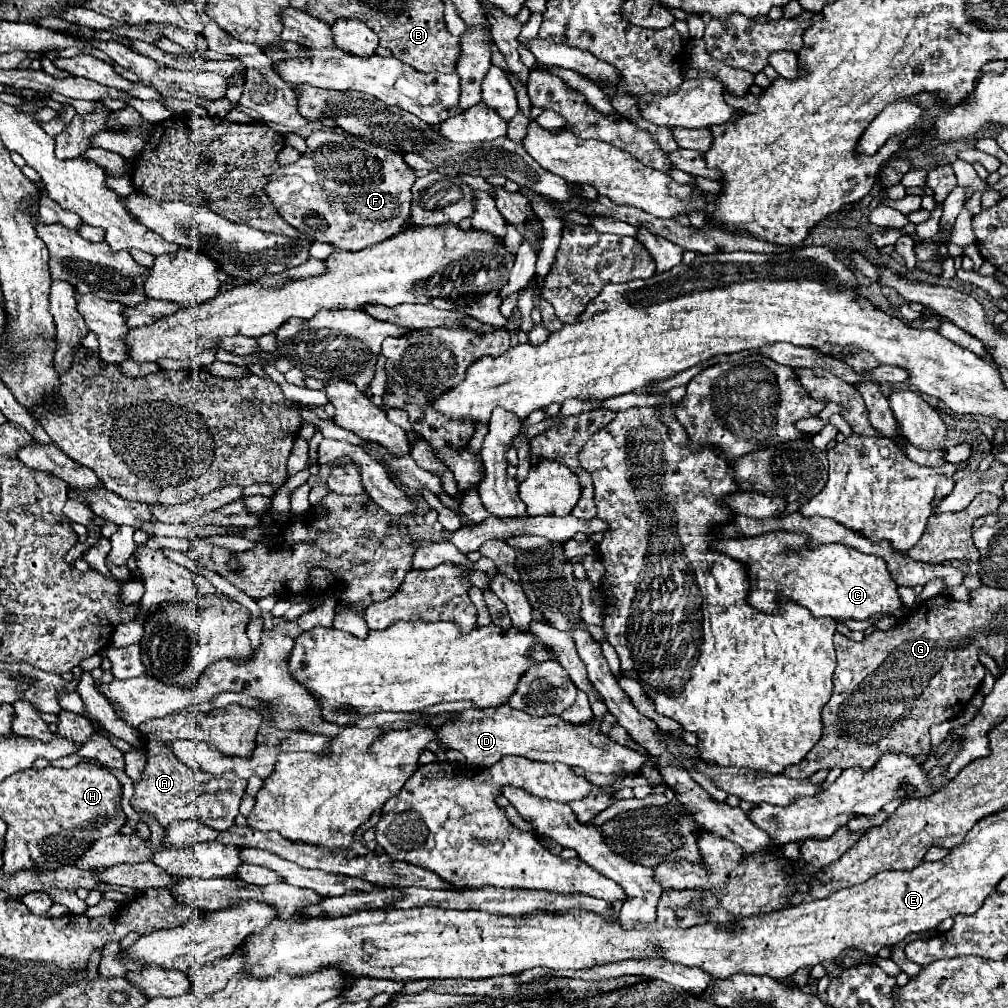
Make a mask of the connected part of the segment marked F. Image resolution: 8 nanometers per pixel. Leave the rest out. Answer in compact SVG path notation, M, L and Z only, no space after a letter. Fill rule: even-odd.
M316 132L306 138L308 150L296 164L282 166L266 182L266 196L274 210L292 228L310 236L312 240L328 242L338 250L358 252L382 240L388 240L406 230L410 222L412 186L416 182L414 170L404 162L400 150L388 150L376 144L362 142L354 136L346 138L334 132Z

